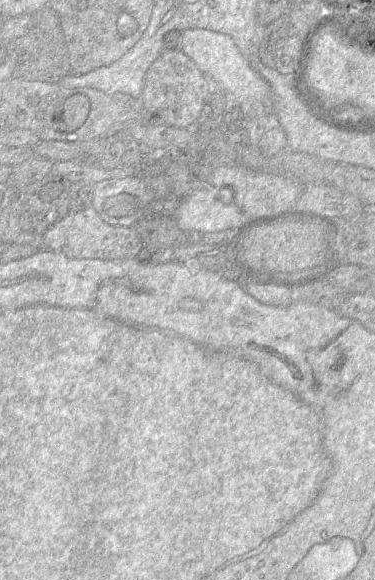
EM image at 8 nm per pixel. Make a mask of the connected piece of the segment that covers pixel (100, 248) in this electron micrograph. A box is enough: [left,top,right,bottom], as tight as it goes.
[43,206,145,260]

